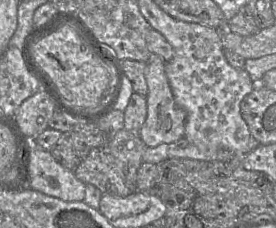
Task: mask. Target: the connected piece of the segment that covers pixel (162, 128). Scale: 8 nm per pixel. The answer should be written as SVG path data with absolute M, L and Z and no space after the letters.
M152 55L146 63L145 78L148 87L147 116L138 132L139 137L147 147L169 144L184 137L186 112L179 107L173 97L168 78L165 73L166 62L157 55Z

